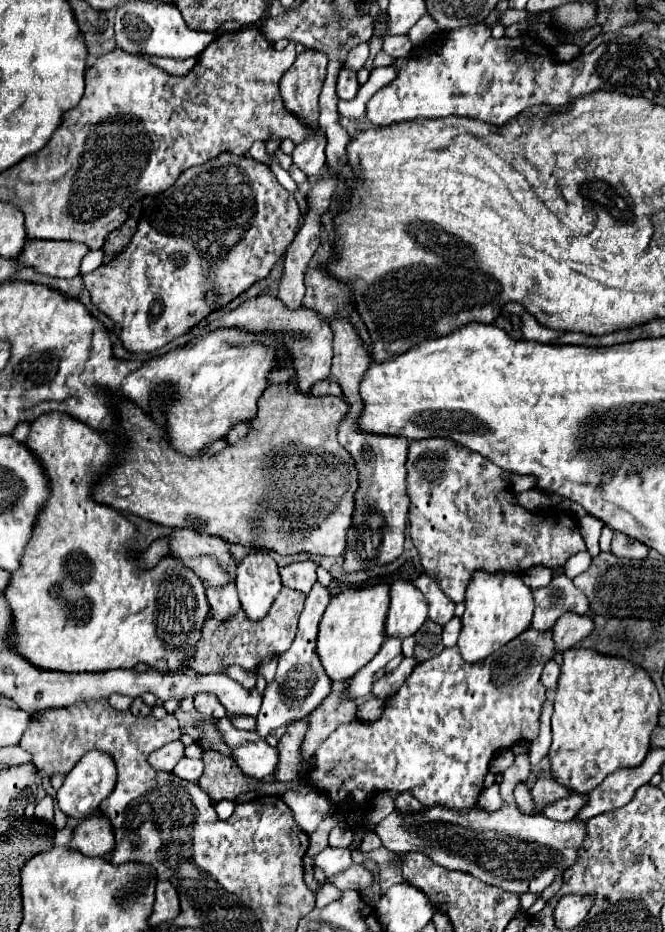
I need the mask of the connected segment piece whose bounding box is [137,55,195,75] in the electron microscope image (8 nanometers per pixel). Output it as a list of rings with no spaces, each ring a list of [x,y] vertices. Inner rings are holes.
[[[148,55],[137,56],[155,63],[157,67],[165,69],[171,75],[185,75],[185,73],[189,73],[195,67],[195,59],[193,57],[191,59],[183,59],[183,61],[175,61],[175,59],[157,59],[157,57],[149,57]]]

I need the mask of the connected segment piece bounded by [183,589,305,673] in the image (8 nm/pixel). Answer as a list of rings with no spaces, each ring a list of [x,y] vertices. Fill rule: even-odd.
[[[281,589],[271,611],[261,621],[249,621],[243,611],[233,615],[233,619],[227,621],[229,625],[209,615],[203,627],[201,641],[197,649],[193,651],[193,659],[183,663],[185,669],[193,673],[221,673],[223,667],[227,665],[239,665],[243,669],[257,669],[267,655],[285,653],[295,639],[297,621],[303,611],[303,601],[305,601],[303,593],[297,593],[293,589]]]

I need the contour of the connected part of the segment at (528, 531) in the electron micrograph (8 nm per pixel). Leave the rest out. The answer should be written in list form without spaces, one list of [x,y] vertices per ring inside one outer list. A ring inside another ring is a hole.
[[[449,439],[409,441],[407,495],[411,499],[409,533],[419,551],[423,573],[429,573],[453,603],[463,601],[465,587],[475,571],[509,571],[521,575],[533,565],[559,569],[571,555],[585,551],[585,541],[571,517],[545,519],[519,507],[507,481],[501,477],[501,467]]]

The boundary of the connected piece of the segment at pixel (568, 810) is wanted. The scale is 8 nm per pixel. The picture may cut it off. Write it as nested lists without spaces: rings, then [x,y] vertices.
[[[571,793],[569,797],[545,807],[541,813],[553,821],[571,821],[577,811],[585,805],[587,801],[587,795],[577,795],[577,793]]]

